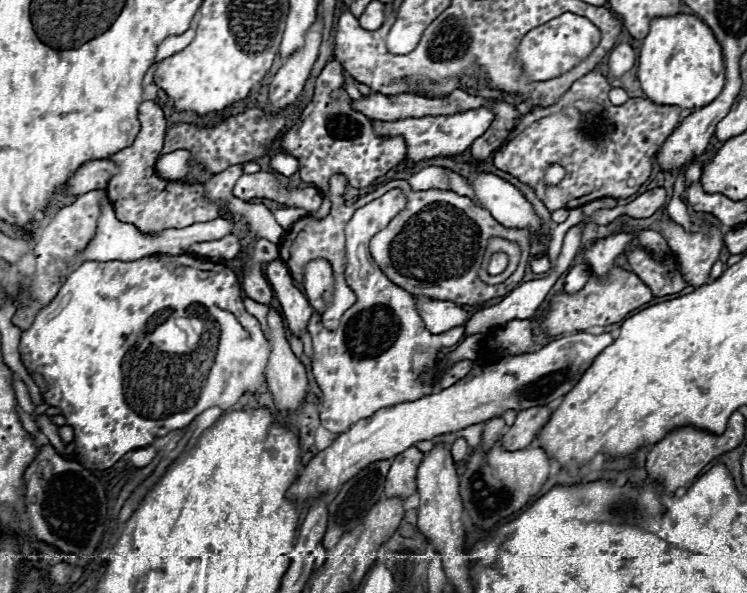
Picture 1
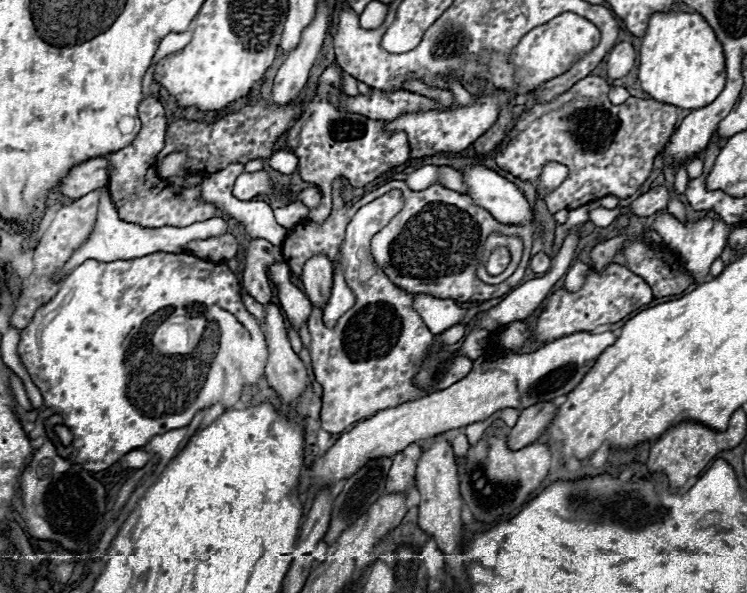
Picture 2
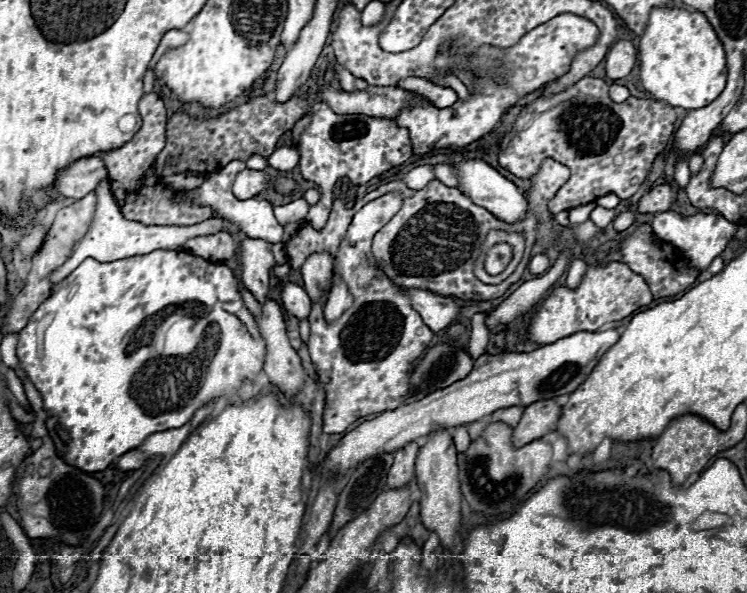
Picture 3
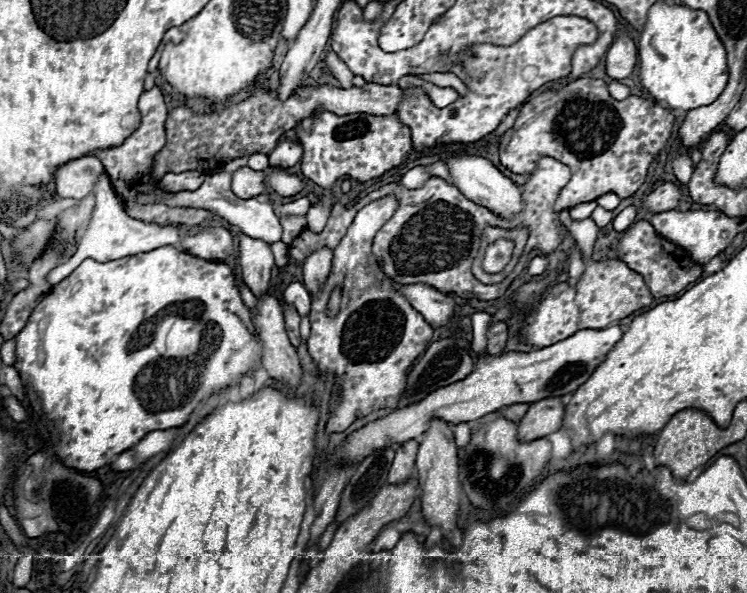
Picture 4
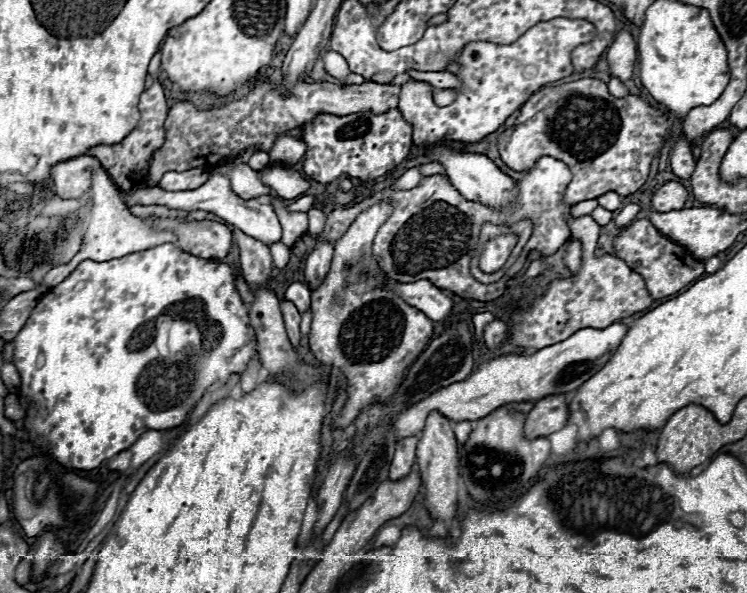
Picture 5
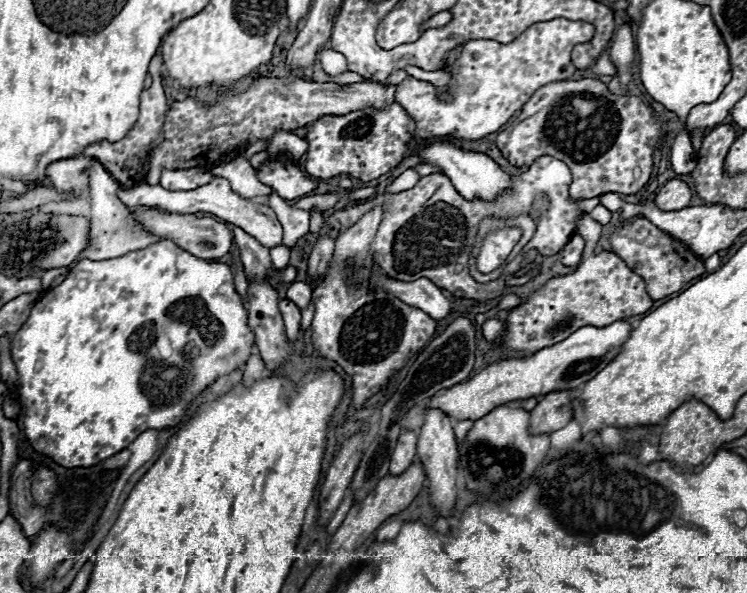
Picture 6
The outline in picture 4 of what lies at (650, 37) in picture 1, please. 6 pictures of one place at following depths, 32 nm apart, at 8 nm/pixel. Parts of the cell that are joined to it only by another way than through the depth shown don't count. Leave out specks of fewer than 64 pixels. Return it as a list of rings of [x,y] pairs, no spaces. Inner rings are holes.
[[[656,2],[638,40],[642,86],[672,110],[688,112],[712,104],[728,84],[726,50],[704,10]]]

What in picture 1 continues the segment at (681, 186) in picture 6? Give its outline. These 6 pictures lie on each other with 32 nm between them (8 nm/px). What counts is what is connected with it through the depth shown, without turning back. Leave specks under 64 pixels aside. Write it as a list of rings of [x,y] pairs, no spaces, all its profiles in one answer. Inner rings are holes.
[[[652,188],[644,194],[640,194],[634,202],[622,206],[622,214],[632,218],[648,218],[656,210],[662,210],[666,206],[666,190],[664,188]]]

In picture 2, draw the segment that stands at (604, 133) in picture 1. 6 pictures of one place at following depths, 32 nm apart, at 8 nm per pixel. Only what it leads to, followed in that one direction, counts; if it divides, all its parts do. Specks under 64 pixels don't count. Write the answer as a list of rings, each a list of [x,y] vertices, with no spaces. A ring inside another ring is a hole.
[[[600,76],[578,80],[566,92],[570,94],[570,100],[566,100],[566,94],[558,96],[564,102],[560,108],[532,120],[500,148],[500,168],[520,180],[536,180],[542,166],[550,160],[570,168],[570,184],[562,184],[556,192],[544,198],[550,214],[578,208],[610,194],[618,198],[632,196],[650,176],[654,158],[664,150],[676,128],[676,106],[634,96],[616,106],[608,100],[608,90],[608,82]],[[582,196],[588,196],[588,200],[582,200]]]

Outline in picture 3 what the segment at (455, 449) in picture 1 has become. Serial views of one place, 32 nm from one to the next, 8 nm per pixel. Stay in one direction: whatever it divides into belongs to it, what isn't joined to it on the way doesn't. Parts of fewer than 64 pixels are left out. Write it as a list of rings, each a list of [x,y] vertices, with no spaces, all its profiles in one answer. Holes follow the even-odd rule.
[[[466,424],[454,428],[454,444],[456,444],[458,452],[464,452],[466,444],[470,444],[470,436],[468,436],[468,426]]]

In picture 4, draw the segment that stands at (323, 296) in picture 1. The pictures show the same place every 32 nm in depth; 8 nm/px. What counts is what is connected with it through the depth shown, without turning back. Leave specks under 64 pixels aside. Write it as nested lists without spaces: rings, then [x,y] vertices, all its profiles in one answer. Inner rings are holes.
[[[320,248],[304,260],[304,266],[302,266],[304,286],[308,288],[310,294],[316,294],[324,286],[328,274],[330,274],[330,268],[332,268],[332,250],[330,248]]]

